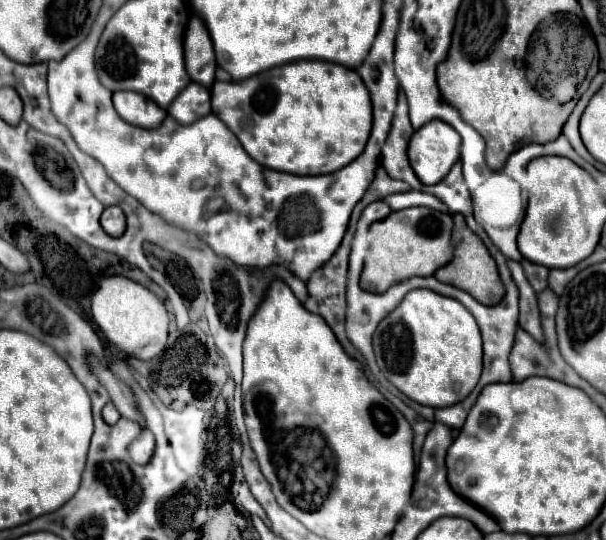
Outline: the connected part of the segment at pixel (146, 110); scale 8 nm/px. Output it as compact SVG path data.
M113 93L113 105L123 121L143 129L157 129L167 117L165 109L139 93Z

